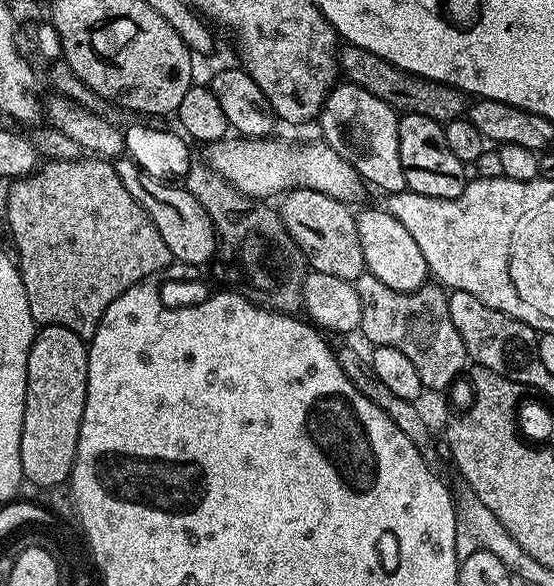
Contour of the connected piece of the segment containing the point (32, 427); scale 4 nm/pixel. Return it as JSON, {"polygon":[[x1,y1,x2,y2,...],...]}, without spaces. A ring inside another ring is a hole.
{"polygon":[[42,326,34,335,34,343,28,352,28,384,26,385,26,407,22,421,23,434,22,455,26,473,30,474,29,485,44,488,47,482,61,481,65,483,74,473,74,461,78,451,80,424,84,416,86,389,88,388,88,356,87,343,76,332,63,326]]}

